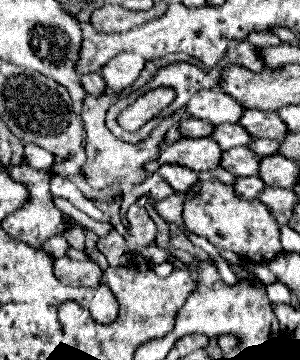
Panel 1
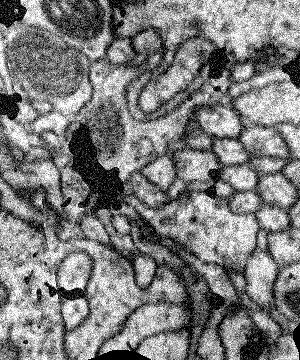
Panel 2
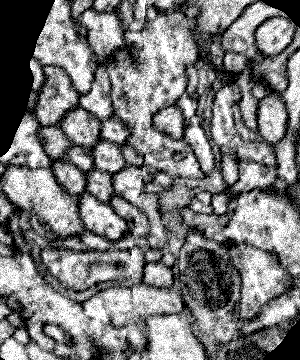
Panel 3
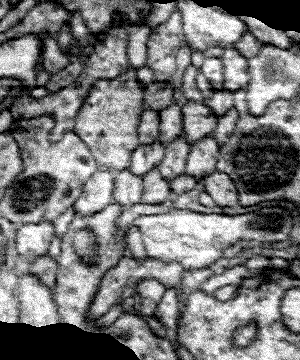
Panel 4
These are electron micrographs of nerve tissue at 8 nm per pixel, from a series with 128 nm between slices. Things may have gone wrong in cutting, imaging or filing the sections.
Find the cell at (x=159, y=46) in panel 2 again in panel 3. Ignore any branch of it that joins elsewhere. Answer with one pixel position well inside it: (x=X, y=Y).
(x=116, y=306)

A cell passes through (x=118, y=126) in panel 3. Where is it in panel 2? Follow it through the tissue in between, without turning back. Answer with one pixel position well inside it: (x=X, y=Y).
(x=243, y=202)

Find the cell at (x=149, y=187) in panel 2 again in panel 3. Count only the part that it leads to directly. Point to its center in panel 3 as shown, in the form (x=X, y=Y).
(x=194, y=137)

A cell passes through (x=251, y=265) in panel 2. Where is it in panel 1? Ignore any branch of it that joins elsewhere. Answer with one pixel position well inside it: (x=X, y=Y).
(x=291, y=269)

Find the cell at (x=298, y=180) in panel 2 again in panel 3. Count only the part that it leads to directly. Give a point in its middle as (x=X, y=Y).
(x=54, y=142)

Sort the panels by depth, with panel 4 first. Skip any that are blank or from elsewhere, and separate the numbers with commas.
4, 3, 1, 2

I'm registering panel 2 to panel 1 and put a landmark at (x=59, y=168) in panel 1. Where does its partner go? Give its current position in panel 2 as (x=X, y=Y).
(x=65, y=135)

